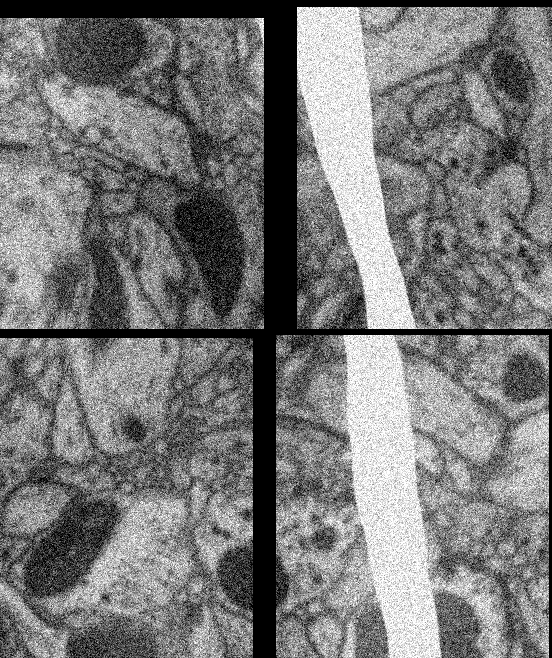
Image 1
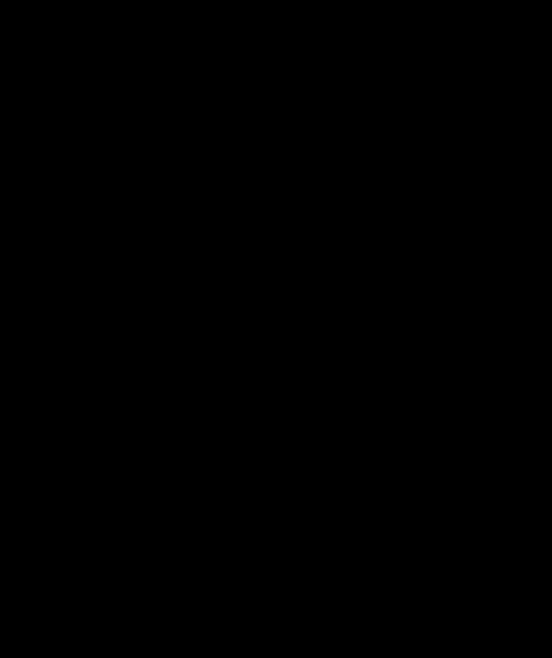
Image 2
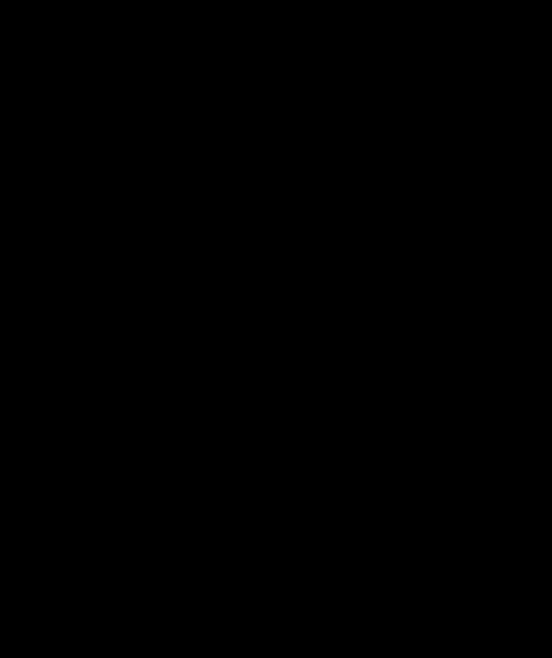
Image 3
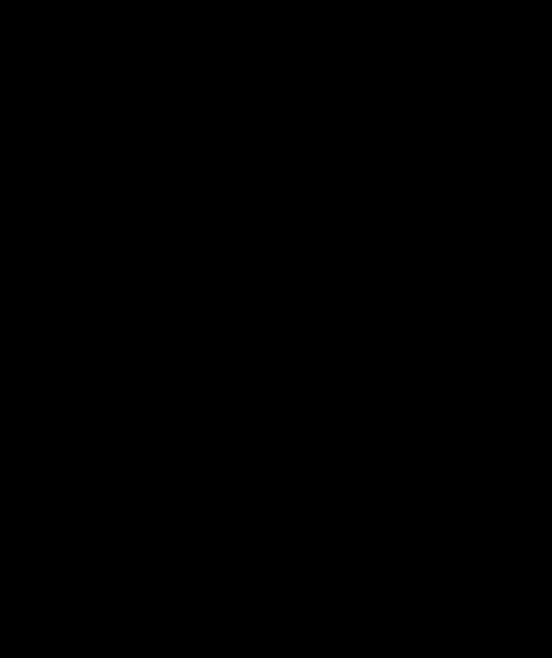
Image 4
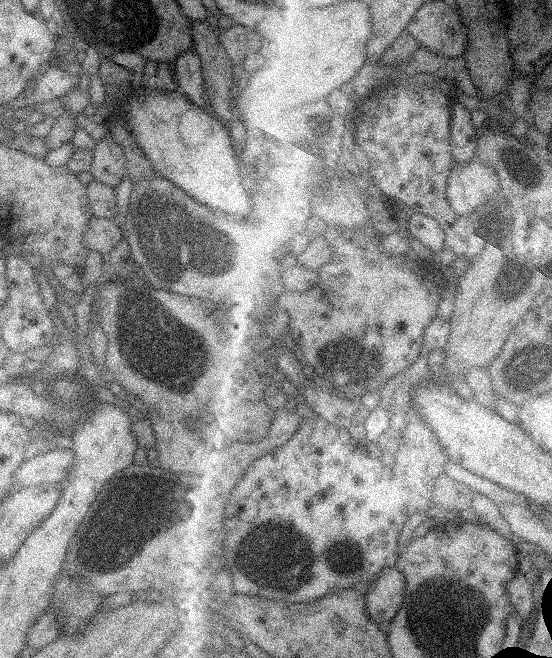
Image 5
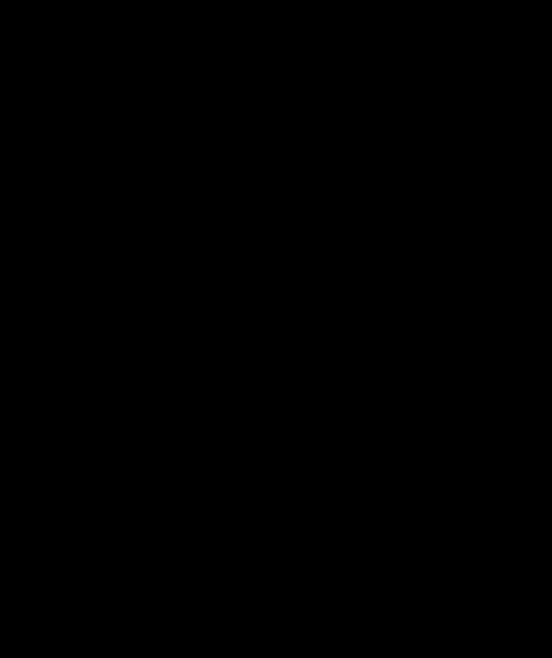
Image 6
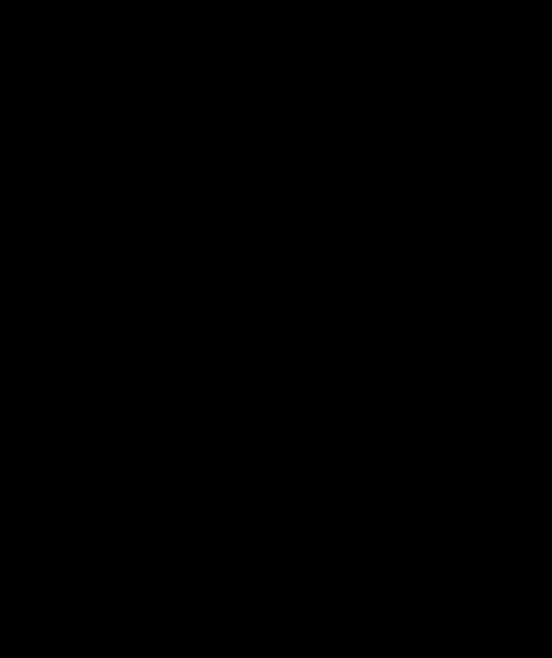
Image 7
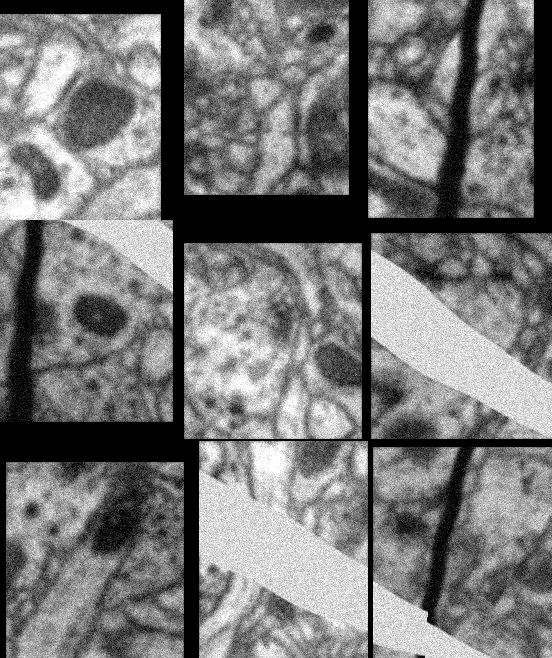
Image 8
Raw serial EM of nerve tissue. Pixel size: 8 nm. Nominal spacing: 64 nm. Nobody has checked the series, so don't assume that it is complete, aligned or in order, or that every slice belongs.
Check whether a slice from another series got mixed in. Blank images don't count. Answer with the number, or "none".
none

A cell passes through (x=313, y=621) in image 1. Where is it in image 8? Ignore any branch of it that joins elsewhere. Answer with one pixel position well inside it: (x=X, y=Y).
(x=161, y=349)

